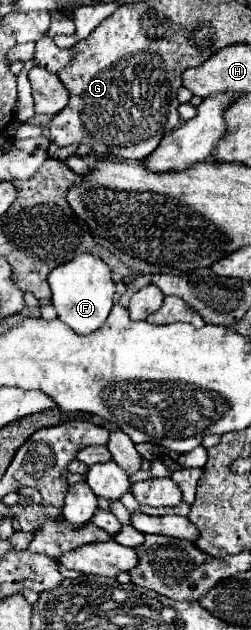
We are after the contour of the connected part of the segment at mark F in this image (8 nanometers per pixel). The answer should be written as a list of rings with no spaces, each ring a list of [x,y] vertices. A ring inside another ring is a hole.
[[[82,253],[66,265],[56,267],[48,275],[48,283],[52,289],[52,305],[58,311],[58,319],[66,323],[74,333],[90,335],[106,323],[108,313],[114,305],[114,281],[110,269],[106,267],[106,263],[102,263],[102,259],[90,253]]]

